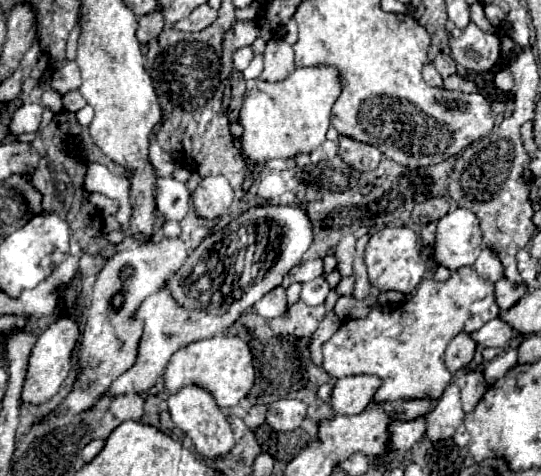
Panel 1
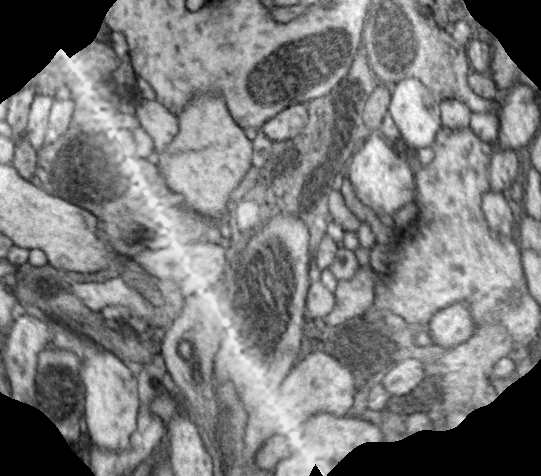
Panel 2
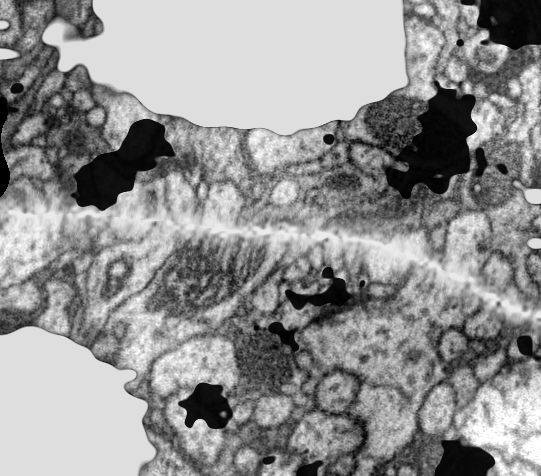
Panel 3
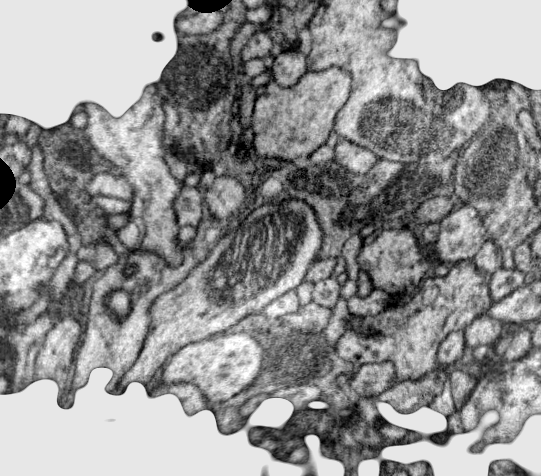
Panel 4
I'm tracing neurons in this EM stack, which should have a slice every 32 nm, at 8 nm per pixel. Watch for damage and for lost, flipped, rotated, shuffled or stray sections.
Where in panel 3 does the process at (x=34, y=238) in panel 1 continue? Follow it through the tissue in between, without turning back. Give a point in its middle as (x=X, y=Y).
(x=26, y=245)

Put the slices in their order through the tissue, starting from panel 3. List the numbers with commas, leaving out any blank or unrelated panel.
3, 2, 1, 4

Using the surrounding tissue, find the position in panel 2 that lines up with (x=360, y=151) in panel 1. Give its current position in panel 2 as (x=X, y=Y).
(x=284, y=120)

